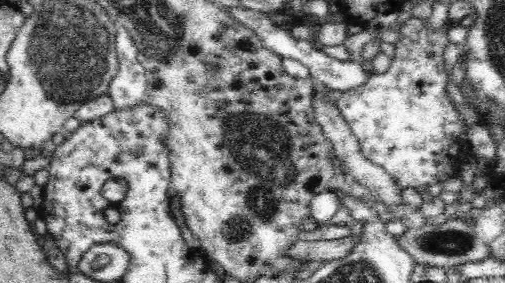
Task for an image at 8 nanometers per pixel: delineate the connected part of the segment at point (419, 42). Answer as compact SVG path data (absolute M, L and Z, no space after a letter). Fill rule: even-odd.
M414 17L399 29L405 39L396 43L397 57L391 61L387 73L373 77L362 87L341 93L338 103L340 116L347 122L353 137L357 140L358 150L363 159L382 167L400 187L414 187L418 190L443 179L443 171L457 169L459 163L467 161L467 137L465 127L461 125L457 113L445 97L445 75L441 65L441 51L447 43L447 37L435 33L427 23Z

